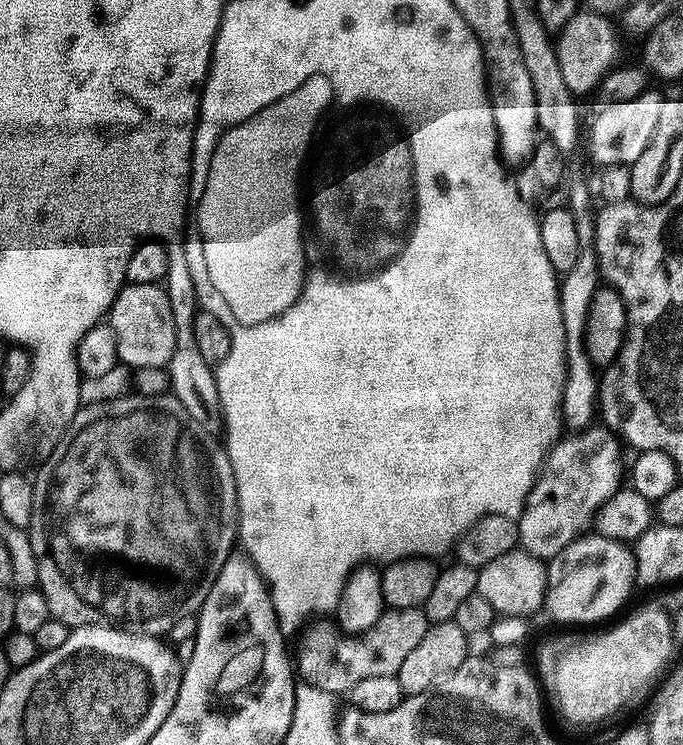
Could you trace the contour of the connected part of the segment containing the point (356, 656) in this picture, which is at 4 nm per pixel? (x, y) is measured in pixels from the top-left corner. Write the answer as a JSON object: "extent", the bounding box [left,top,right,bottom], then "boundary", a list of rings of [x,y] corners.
{"extent":[294,607,430,694],"boundary":[[[423,607],[388,608],[378,618],[378,622],[370,626],[370,630],[359,634],[342,632],[331,619],[320,618],[303,629],[299,637],[300,649],[296,654],[294,652],[294,668],[305,684],[313,684],[314,687],[327,692],[348,694],[351,693],[354,682],[362,682],[362,678],[375,678],[376,675],[381,674],[395,676],[398,670],[402,670],[402,661],[414,651],[414,646],[418,646],[418,642],[422,642],[428,627],[430,625]]]}

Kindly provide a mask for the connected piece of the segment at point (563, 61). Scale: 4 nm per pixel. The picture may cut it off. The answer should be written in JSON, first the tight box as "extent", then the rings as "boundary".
{"extent":[555,10,620,98],"boundary":[[[580,10],[570,18],[570,22],[566,22],[564,28],[559,29],[558,39],[555,41],[558,67],[562,70],[562,79],[566,86],[570,86],[570,90],[577,97],[583,98],[587,92],[595,93],[599,89],[600,81],[617,63],[616,55],[620,52],[620,40],[616,37],[618,28],[613,21],[612,25],[608,20],[611,19],[607,15]]]}

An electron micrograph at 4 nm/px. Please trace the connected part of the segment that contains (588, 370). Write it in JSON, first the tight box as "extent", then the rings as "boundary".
{"extent":[560,184,601,430],"boundary":[[[576,184],[568,192],[567,207],[576,216],[578,226],[578,242],[580,253],[578,262],[563,273],[560,285],[560,309],[562,310],[562,326],[566,334],[566,358],[568,363],[564,369],[564,389],[560,403],[562,424],[568,430],[583,430],[593,423],[598,416],[598,393],[600,376],[597,365],[592,363],[588,352],[584,349],[584,331],[590,314],[590,302],[596,289],[601,287],[600,263],[596,257],[596,221],[593,216],[592,196],[584,184]]]}

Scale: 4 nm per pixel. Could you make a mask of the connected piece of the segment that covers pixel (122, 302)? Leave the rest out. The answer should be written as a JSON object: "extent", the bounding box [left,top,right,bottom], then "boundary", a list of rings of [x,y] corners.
{"extent":[106,283,175,369],"boundary":[[[125,283],[114,298],[112,310],[106,317],[118,342],[118,361],[129,369],[165,367],[171,362],[175,350],[174,317],[170,298],[160,284]]]}

